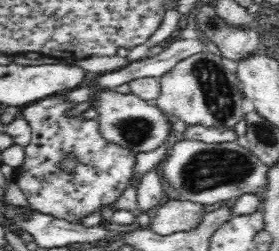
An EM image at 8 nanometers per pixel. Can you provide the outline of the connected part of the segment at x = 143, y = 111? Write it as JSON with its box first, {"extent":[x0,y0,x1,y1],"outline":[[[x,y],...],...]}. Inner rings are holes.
{"extent":[90,89,171,152],"outline":[[[96,89],[90,99],[91,106],[97,111],[96,121],[104,139],[119,146],[149,152],[159,148],[171,132],[169,117],[154,102],[147,102],[135,94],[119,94],[113,90]]]}

